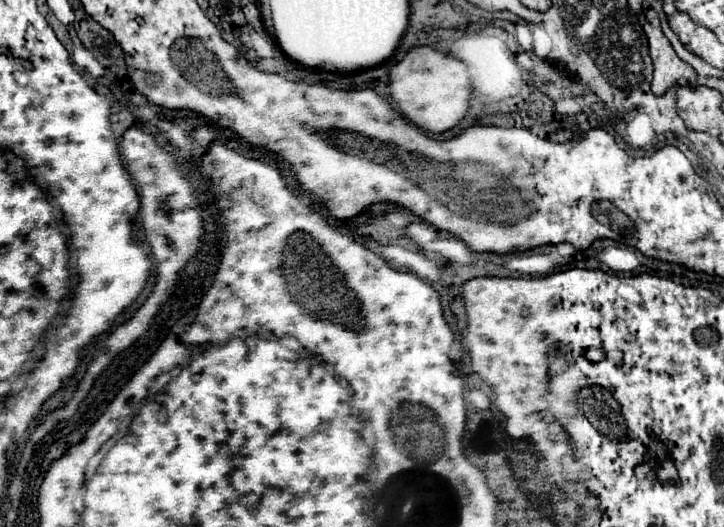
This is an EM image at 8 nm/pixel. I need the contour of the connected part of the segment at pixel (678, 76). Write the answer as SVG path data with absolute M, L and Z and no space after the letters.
M648 8L648 12L646 12L644 32L648 36L650 56L652 56L652 62L654 62L652 92L660 96L672 86L696 86L694 68L678 58L672 44L662 34L658 14L656 14L654 8Z

